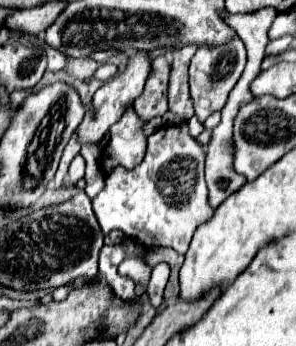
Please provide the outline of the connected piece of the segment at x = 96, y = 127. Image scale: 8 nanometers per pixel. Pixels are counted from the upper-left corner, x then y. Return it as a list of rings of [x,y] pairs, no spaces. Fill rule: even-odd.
[[[138,52],[136,56],[132,56],[128,60],[128,66],[122,74],[118,74],[116,78],[110,78],[106,84],[102,84],[96,90],[96,94],[94,94],[94,98],[86,110],[86,116],[76,130],[80,144],[98,144],[106,136],[108,126],[112,126],[112,122],[116,122],[120,118],[120,114],[124,114],[124,108],[128,110],[128,106],[132,106],[134,100],[142,94],[148,72],[150,72],[150,60],[146,58],[146,52]]]

